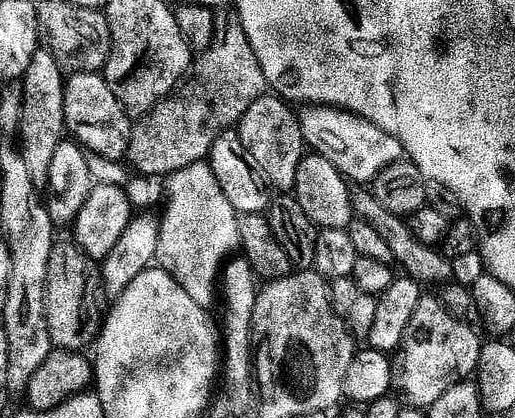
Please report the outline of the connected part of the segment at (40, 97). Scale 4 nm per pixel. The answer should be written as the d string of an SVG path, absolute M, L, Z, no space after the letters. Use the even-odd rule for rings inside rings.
M38 50L21 80L23 94L21 93L19 151L37 186L46 185L50 181L53 156L64 141L65 124L68 125L69 122L64 96L66 79L57 61L58 57L52 51Z

